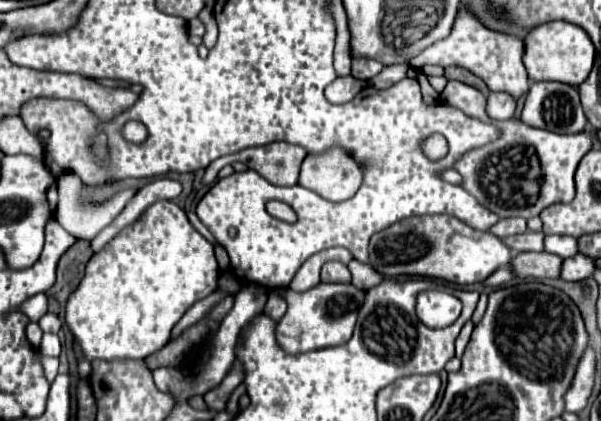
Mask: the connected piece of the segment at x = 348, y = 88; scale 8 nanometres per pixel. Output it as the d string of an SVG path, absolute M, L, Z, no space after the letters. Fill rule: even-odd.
M341 77L337 81L333 81L327 89L325 89L325 97L331 103L347 103L351 101L361 89L363 89L363 81L357 81L355 77Z

